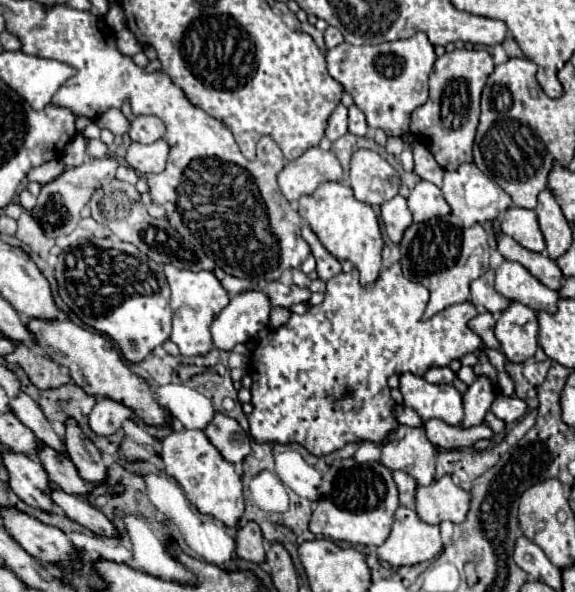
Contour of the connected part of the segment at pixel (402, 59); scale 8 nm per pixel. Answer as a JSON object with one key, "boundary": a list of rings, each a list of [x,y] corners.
{"boundary":[[[419,32],[407,40],[395,40],[395,42],[383,42],[383,44],[375,44],[375,46],[353,46],[353,44],[339,44],[331,50],[325,52],[327,58],[327,70],[329,74],[353,96],[355,104],[363,110],[363,114],[367,116],[367,124],[369,128],[379,128],[383,130],[387,136],[403,136],[409,132],[409,116],[415,108],[423,106],[429,98],[429,72],[433,68],[435,62],[435,48],[433,44],[427,40],[427,34]]]}

